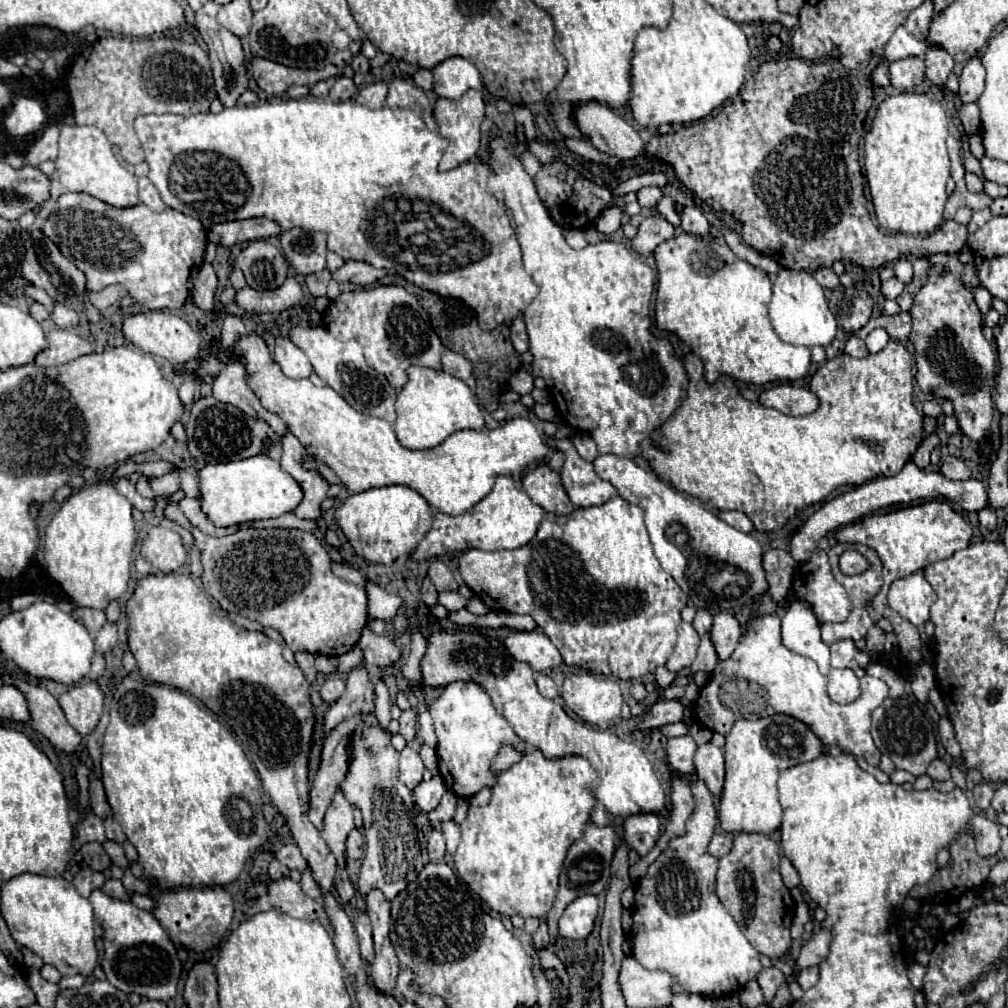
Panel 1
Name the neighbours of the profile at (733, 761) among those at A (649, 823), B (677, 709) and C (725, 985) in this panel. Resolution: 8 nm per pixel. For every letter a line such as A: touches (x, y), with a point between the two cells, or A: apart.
A: apart
B: apart
C: touches (716, 811)

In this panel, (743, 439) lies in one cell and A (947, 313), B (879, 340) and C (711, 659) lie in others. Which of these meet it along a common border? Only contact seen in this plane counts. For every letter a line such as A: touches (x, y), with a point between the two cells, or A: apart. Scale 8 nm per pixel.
A: touches (913, 369)
B: touches (880, 349)
C: apart

